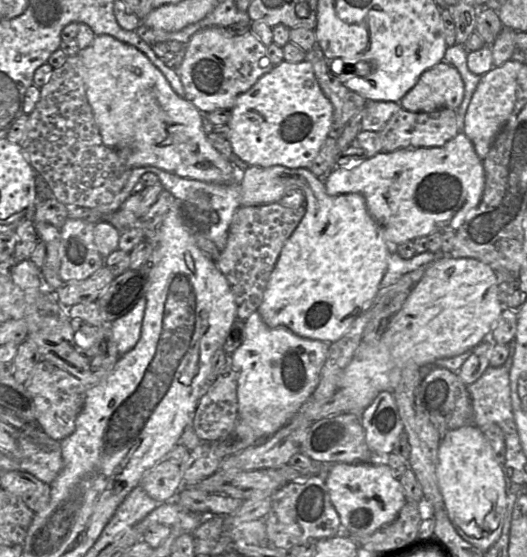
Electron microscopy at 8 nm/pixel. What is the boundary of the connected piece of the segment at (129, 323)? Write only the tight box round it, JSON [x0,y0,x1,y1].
[110,297,146,355]

